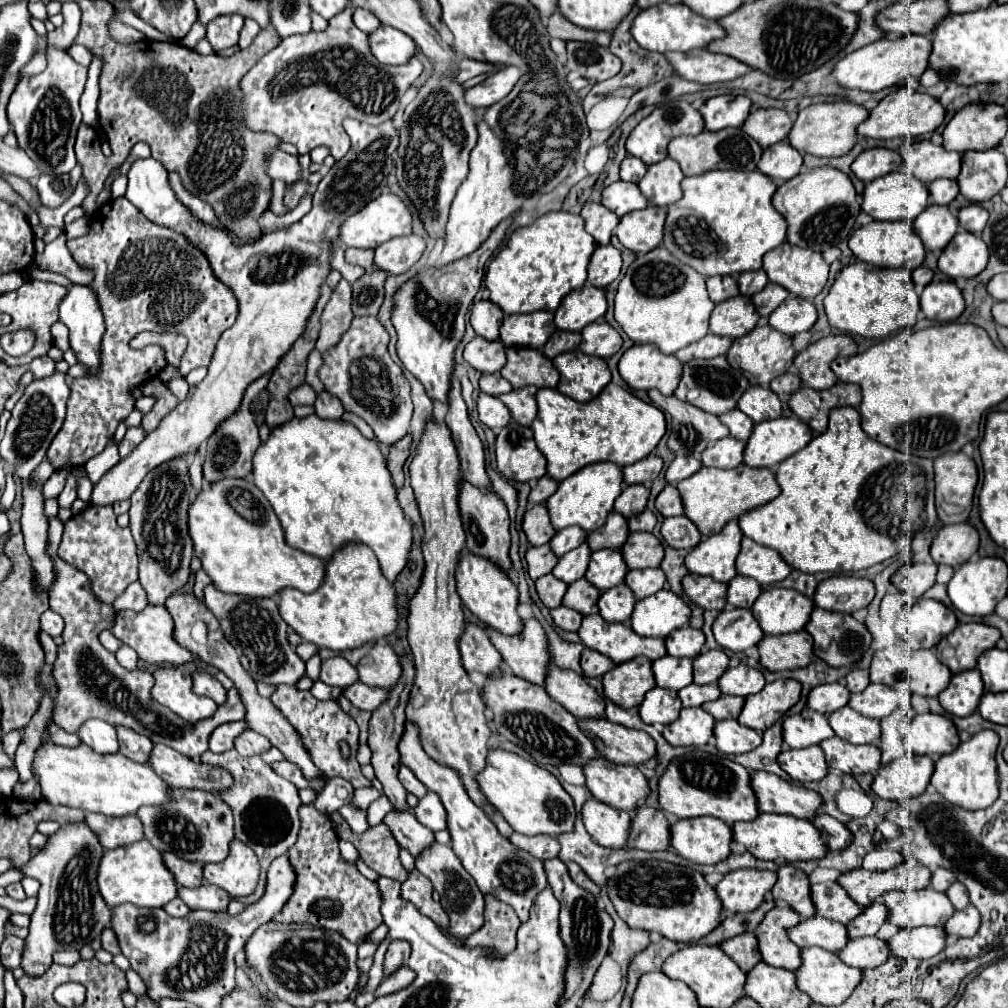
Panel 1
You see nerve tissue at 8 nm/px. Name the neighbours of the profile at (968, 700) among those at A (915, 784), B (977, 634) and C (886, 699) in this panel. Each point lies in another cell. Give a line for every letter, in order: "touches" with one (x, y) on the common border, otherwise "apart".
A: apart
B: touches (964, 670)
C: apart

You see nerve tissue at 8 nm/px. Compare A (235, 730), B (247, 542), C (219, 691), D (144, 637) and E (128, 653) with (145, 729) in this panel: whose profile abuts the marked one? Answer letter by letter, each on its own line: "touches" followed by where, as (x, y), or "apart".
A: touches (217, 726)
B: apart
C: touches (225, 700)
D: touches (113, 620)
E: touches (122, 665)

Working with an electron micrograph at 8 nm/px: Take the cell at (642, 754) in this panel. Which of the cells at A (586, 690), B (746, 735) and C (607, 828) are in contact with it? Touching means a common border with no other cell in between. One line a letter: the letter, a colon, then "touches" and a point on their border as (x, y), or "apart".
A: touches (591, 718)
B: apart
C: apart

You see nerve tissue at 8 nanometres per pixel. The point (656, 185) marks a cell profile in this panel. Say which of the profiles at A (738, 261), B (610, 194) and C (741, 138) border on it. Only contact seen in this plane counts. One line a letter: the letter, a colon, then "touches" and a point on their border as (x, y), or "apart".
A: touches (681, 193)
B: touches (642, 193)
C: touches (677, 163)

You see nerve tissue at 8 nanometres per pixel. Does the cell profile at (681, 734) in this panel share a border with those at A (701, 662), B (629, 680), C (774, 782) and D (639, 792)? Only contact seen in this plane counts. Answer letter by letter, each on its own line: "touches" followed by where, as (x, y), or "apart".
A: apart
B: apart
C: apart
D: apart

